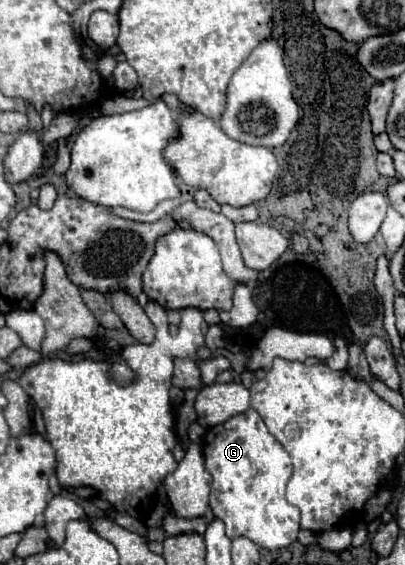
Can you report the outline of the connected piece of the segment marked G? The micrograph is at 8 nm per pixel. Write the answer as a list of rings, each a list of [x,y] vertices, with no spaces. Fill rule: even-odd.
[[[248,409],[222,425],[210,427],[202,443],[206,469],[212,473],[210,507],[226,525],[226,535],[248,537],[264,549],[284,549],[296,541],[300,511],[286,501],[292,461],[286,449],[268,433],[262,417]]]

